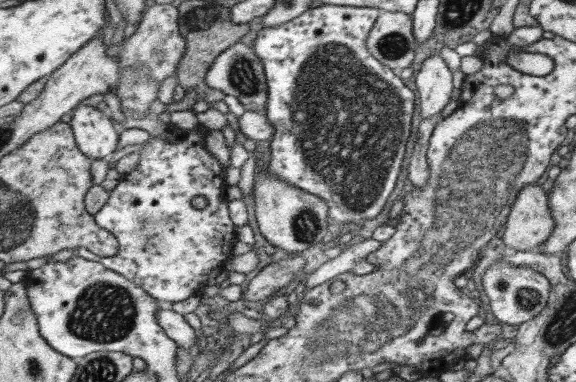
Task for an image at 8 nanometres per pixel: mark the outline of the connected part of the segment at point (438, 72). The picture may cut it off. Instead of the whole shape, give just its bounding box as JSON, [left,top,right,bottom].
[413,55,453,119]

